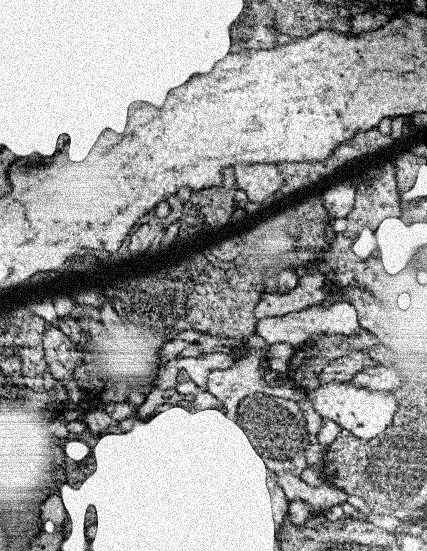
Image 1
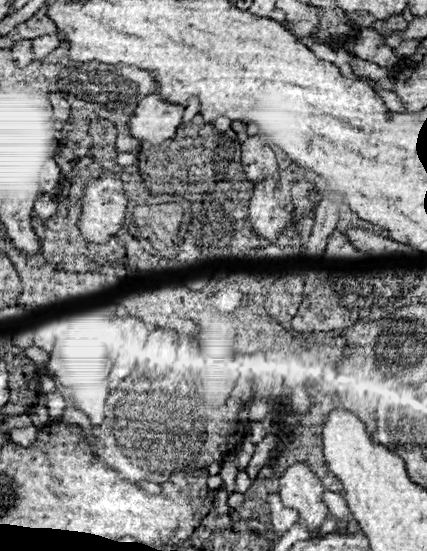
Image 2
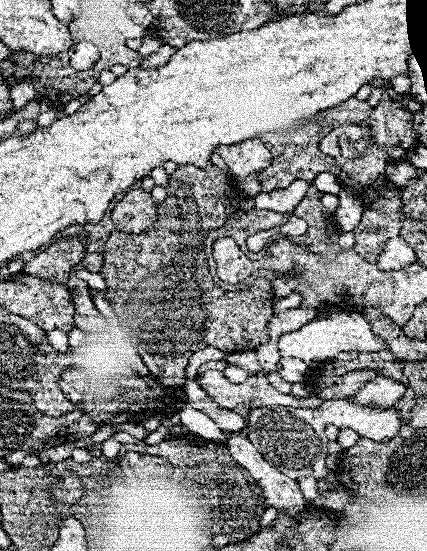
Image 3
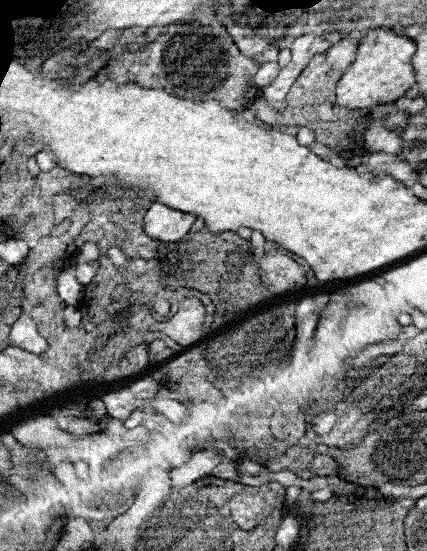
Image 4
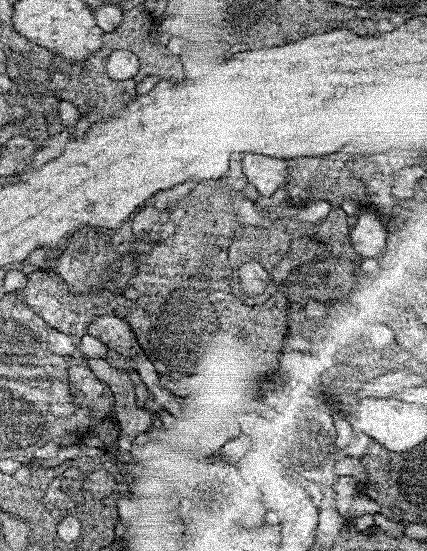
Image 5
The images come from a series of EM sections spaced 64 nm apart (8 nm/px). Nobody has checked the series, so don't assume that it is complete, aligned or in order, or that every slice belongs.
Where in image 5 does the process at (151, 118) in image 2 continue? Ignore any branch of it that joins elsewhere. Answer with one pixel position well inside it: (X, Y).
(265, 174)

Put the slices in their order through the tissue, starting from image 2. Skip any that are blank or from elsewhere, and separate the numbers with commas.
2, 4, 3, 1, 5

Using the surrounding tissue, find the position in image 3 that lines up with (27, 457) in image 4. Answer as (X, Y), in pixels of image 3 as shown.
(384, 420)

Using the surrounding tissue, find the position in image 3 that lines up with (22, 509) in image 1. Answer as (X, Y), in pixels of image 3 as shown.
(39, 527)

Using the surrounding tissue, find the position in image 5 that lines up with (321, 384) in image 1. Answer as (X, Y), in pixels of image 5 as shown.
(356, 400)

